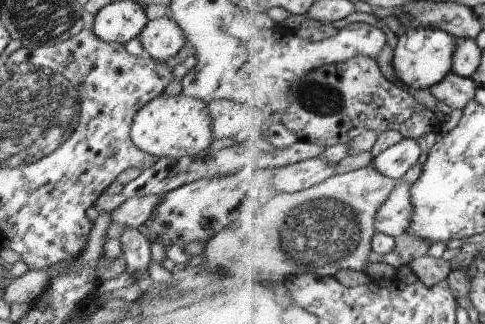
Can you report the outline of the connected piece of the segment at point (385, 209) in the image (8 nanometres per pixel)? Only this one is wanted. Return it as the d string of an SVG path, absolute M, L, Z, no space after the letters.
M401 179L394 192L379 207L375 226L379 233L397 238L408 232L414 213L412 186L414 183Z

